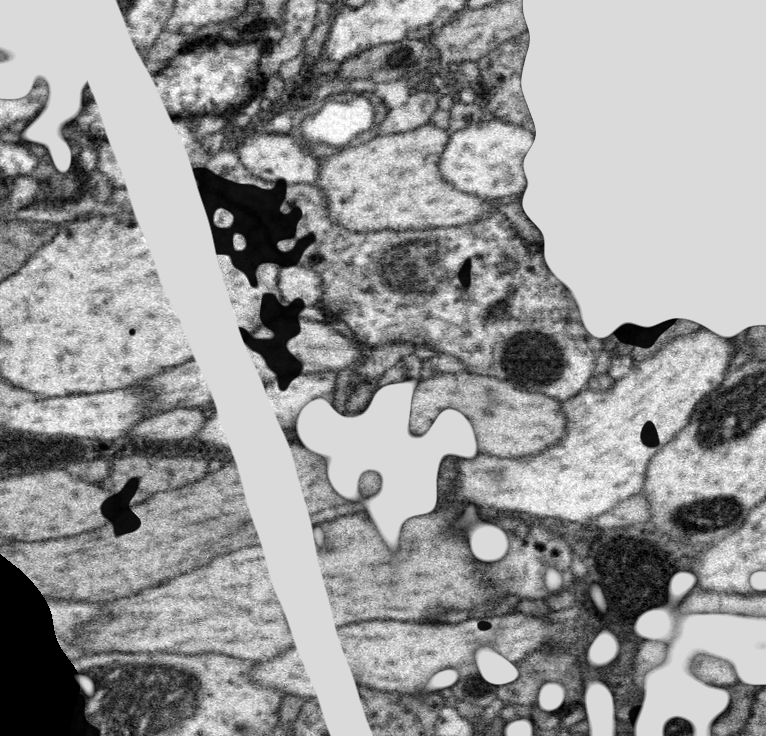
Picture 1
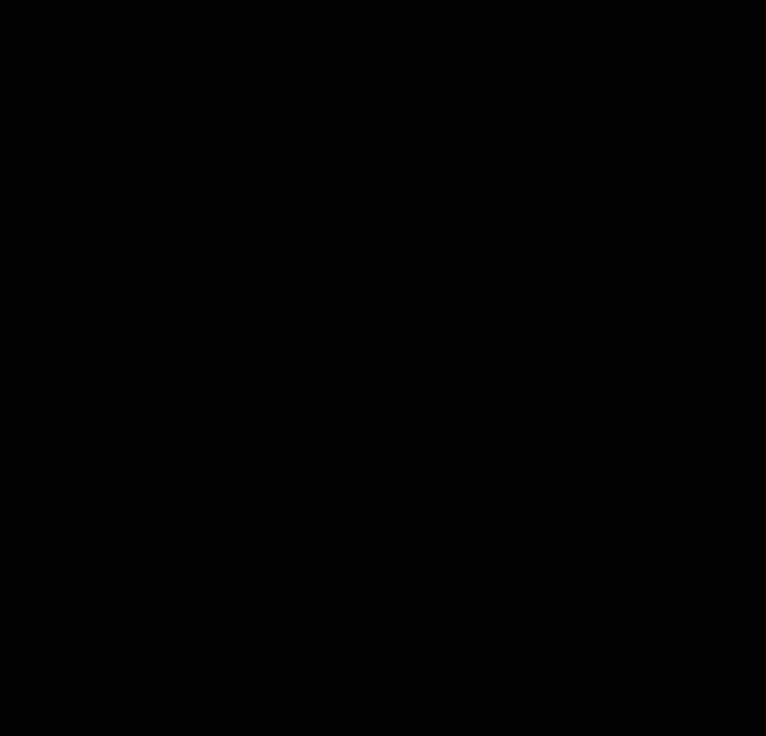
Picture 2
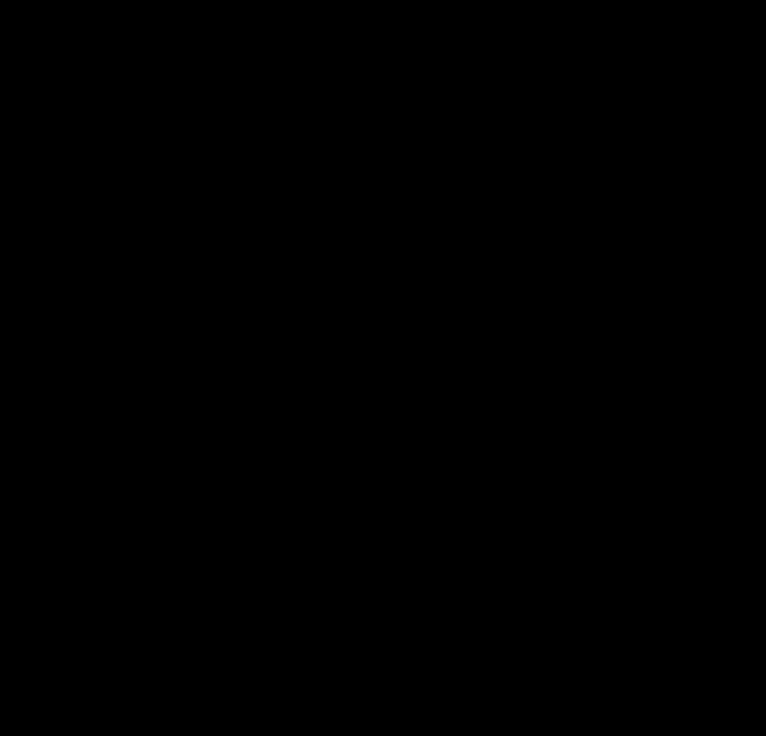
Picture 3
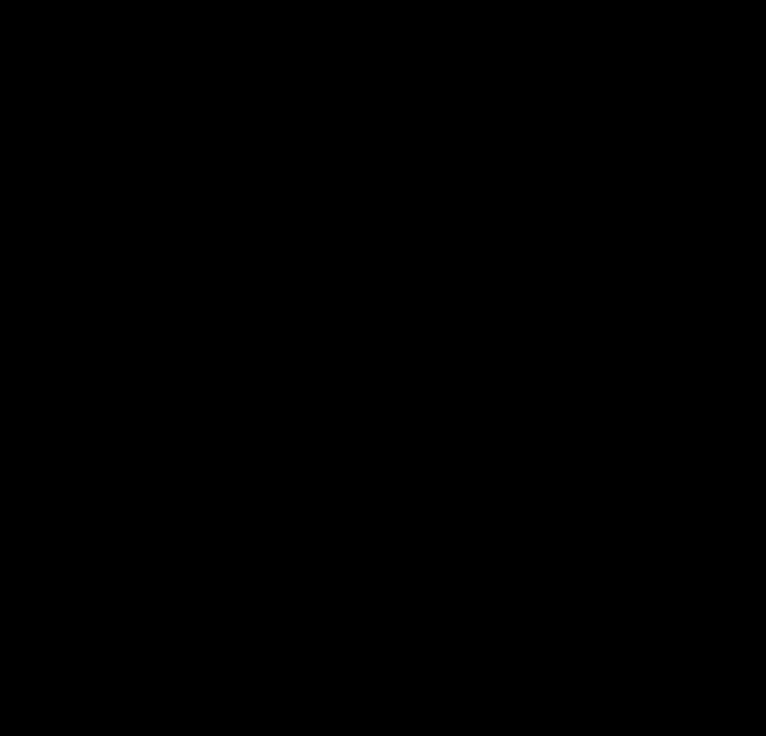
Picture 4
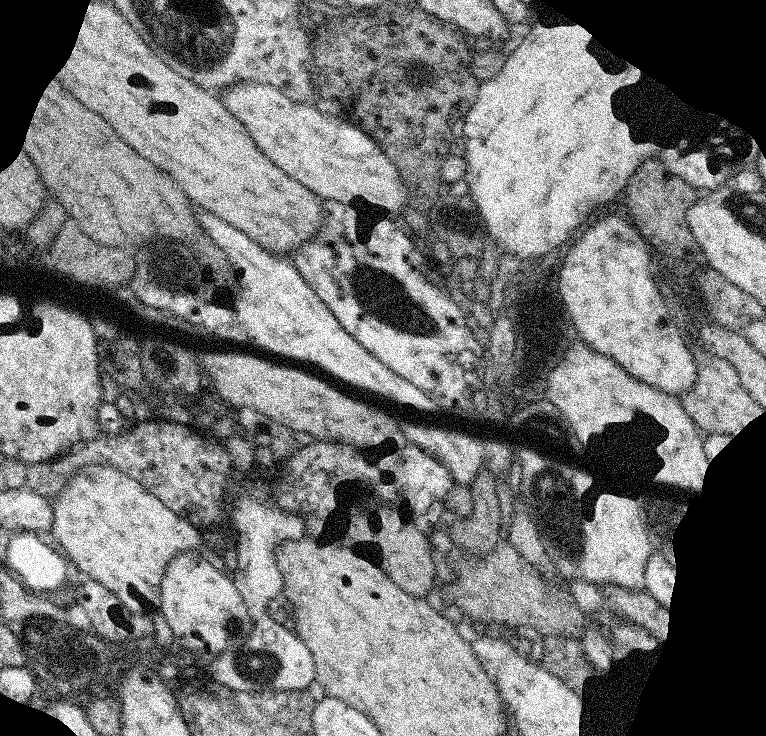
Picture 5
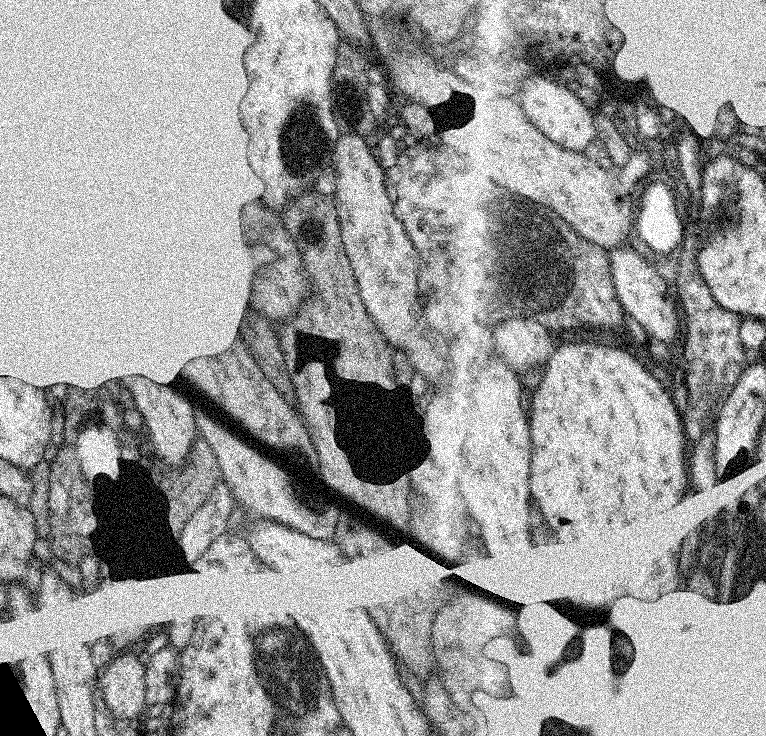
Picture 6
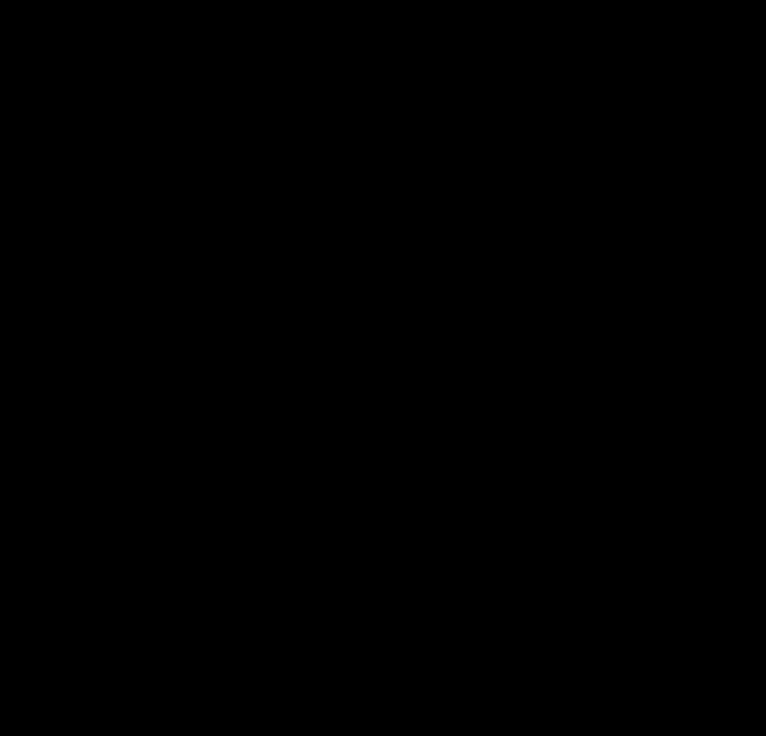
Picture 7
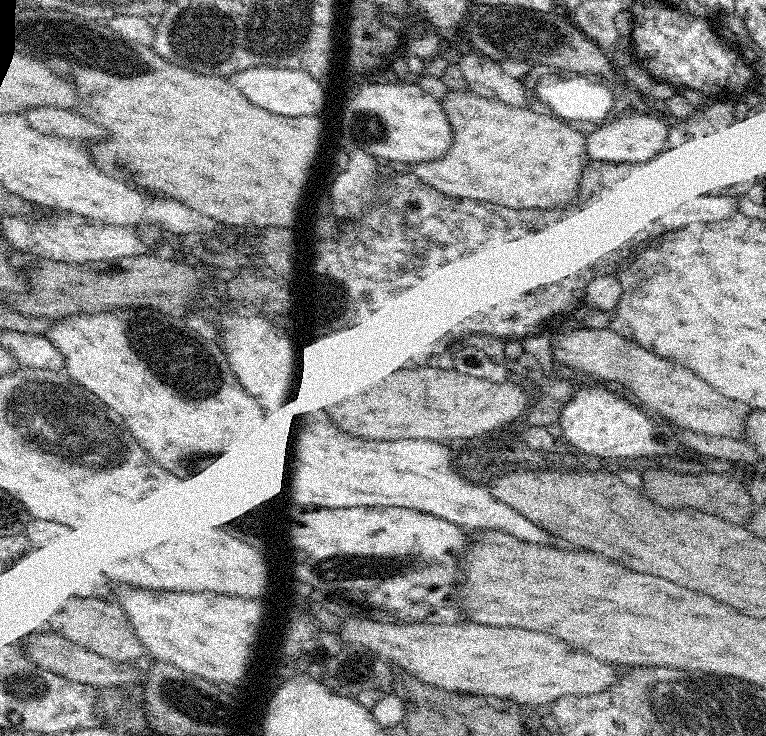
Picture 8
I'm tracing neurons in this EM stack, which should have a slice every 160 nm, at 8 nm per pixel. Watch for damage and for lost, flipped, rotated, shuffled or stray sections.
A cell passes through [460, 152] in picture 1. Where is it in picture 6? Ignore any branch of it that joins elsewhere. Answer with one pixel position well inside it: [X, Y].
[556, 112]

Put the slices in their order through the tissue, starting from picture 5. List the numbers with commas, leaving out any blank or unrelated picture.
5, 8, 1, 6

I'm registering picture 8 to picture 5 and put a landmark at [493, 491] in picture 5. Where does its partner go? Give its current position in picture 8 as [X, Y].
[264, 359]

